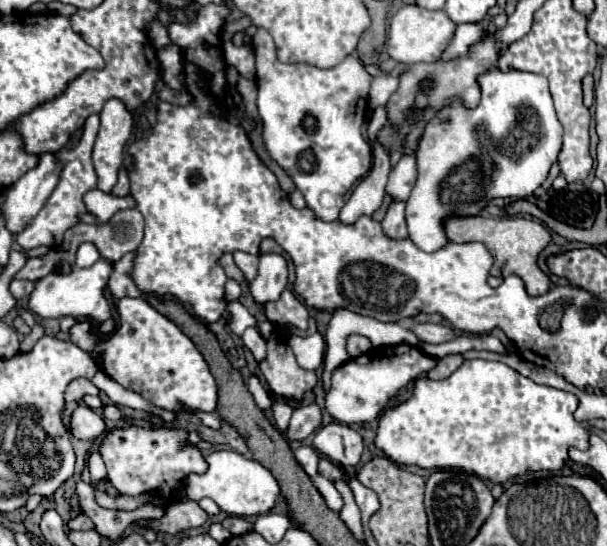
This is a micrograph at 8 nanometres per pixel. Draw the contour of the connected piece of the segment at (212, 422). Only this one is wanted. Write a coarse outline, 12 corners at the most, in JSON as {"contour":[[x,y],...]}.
{"contour":[[190,412],[209,428],[219,429],[221,420],[213,413]]}

